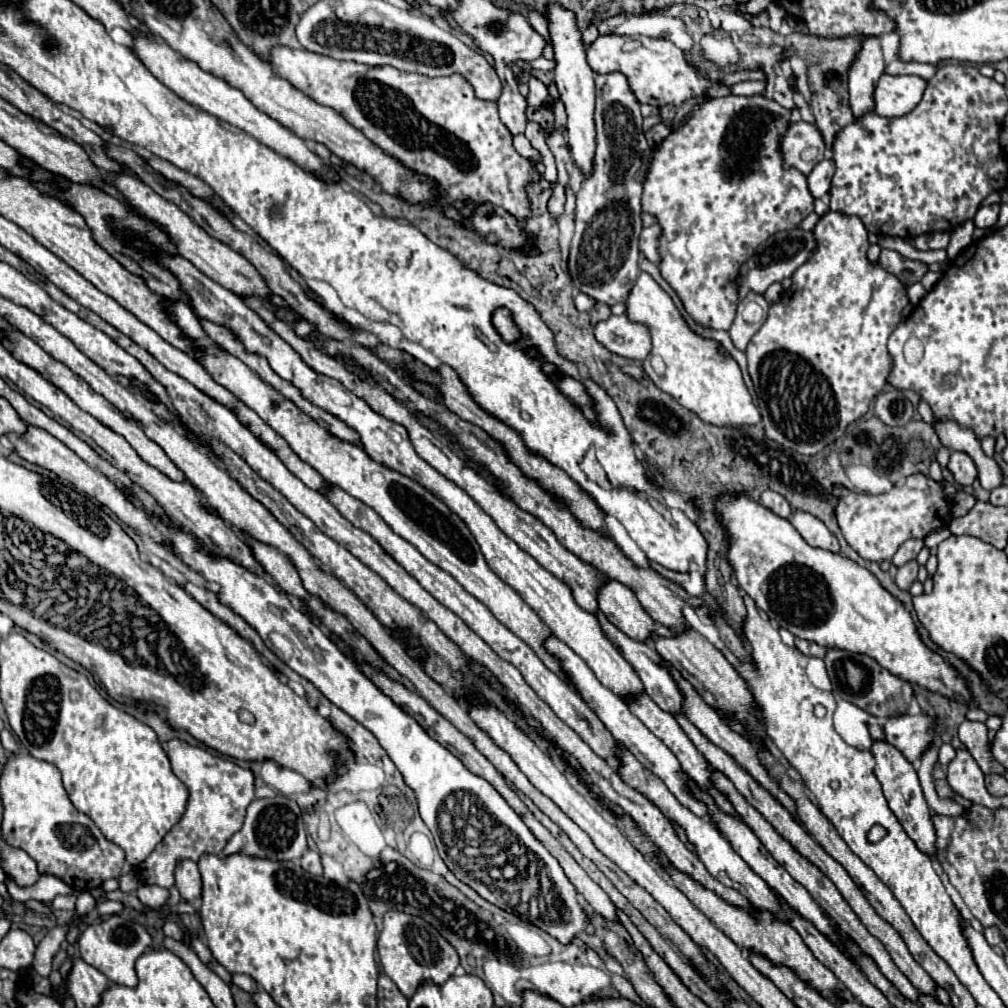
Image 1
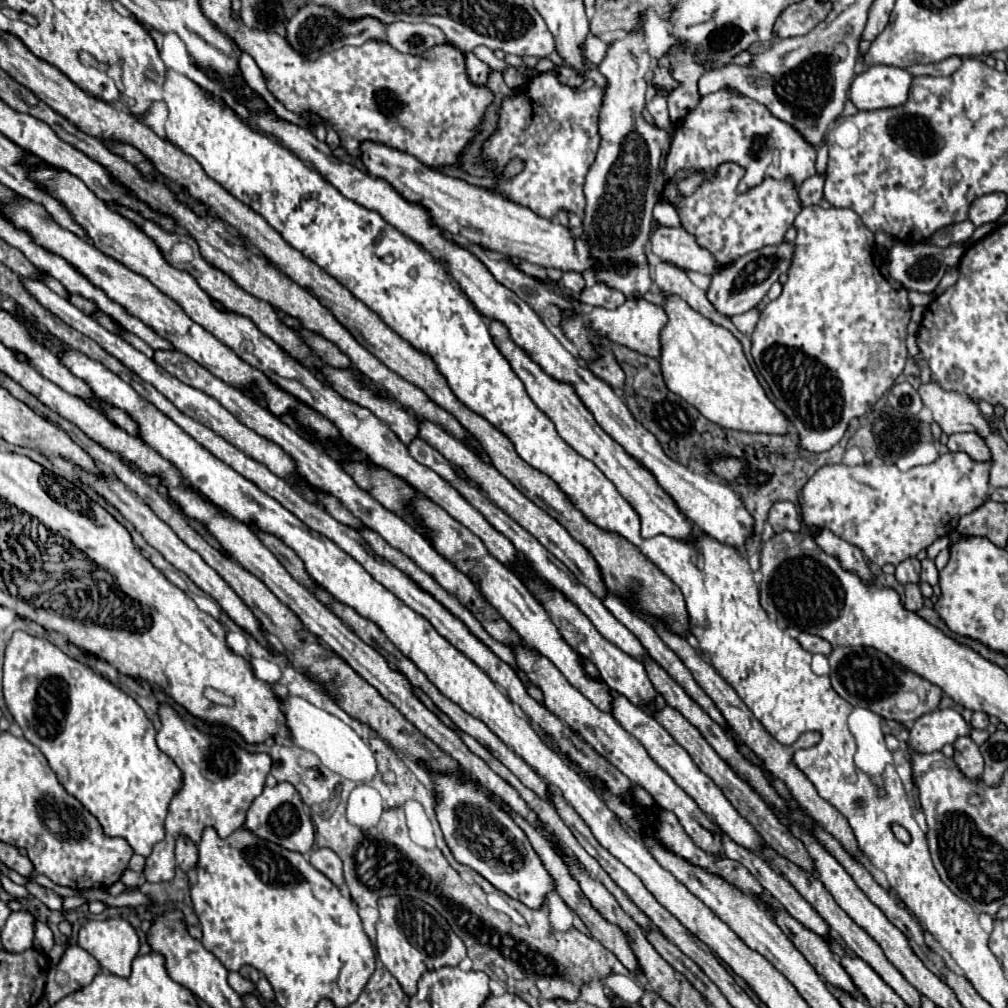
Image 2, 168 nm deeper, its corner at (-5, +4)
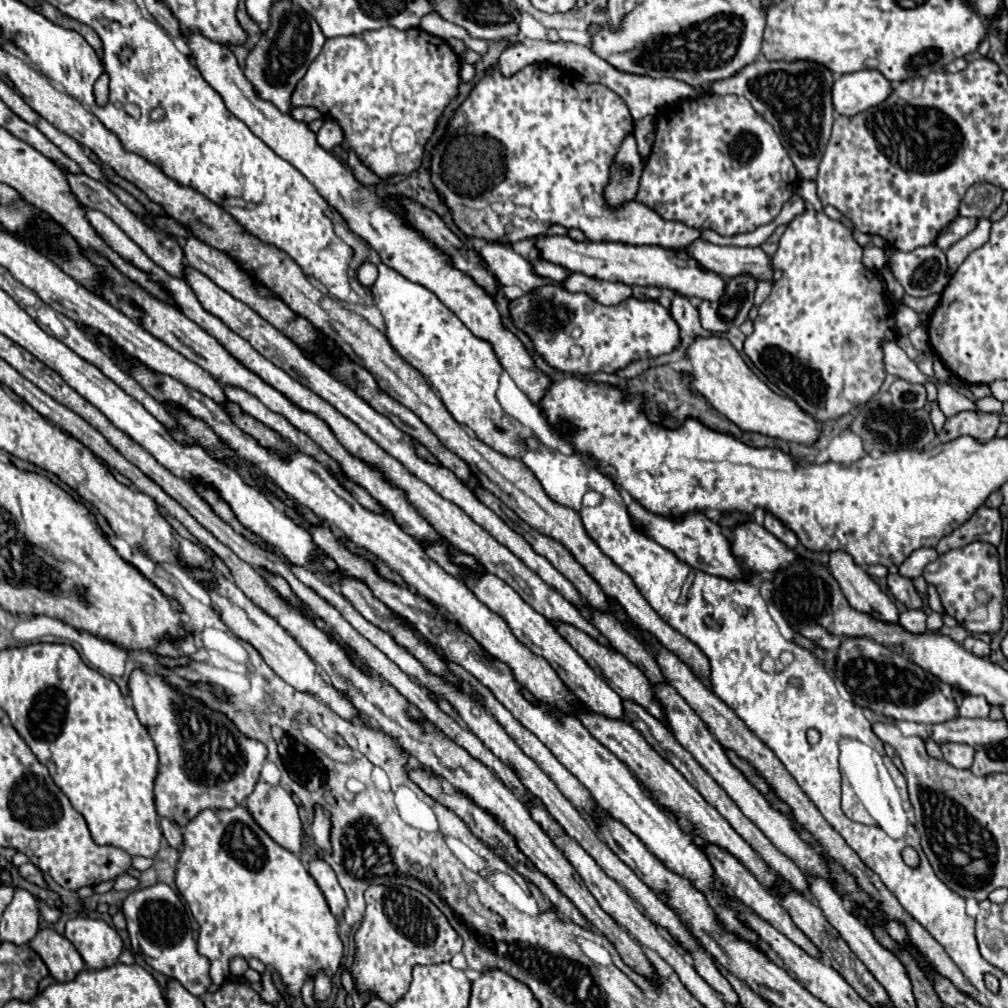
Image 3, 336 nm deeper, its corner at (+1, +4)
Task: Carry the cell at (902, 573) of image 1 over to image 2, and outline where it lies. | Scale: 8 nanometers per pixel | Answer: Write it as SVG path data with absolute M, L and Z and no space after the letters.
M907 582L905 584L905 608L911 612L917 612L921 606L923 606L923 596L921 596L919 584Z

